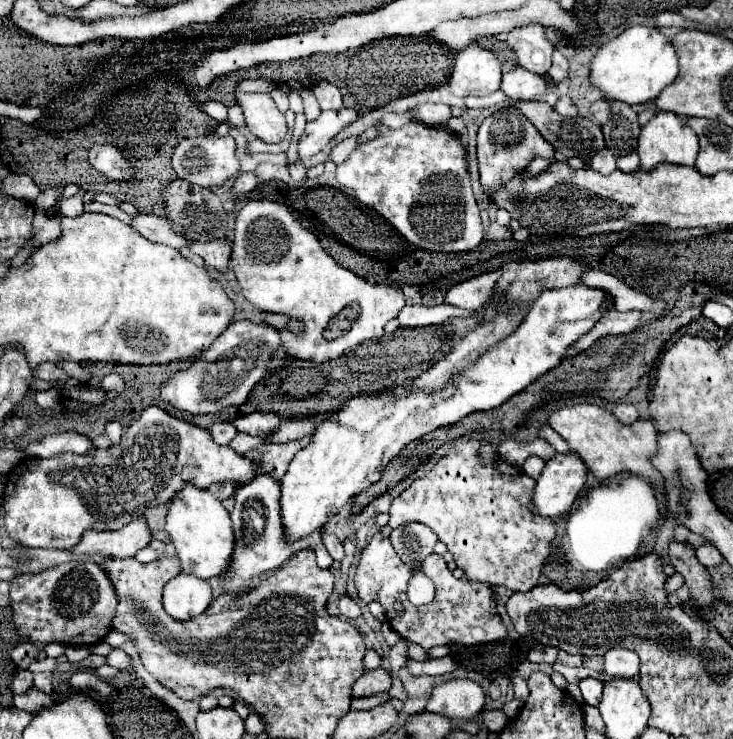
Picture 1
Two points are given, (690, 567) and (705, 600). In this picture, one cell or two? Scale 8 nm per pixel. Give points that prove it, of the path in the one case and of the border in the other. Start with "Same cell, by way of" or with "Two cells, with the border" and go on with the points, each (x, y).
Same cell, by way of (701, 583)

